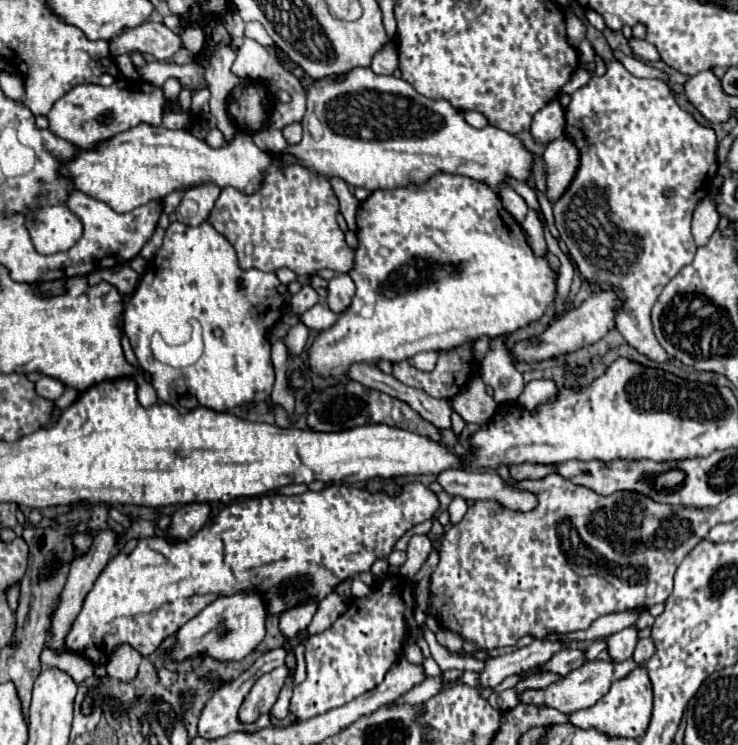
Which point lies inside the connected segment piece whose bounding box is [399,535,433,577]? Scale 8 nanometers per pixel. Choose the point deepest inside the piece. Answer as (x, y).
(419, 547)

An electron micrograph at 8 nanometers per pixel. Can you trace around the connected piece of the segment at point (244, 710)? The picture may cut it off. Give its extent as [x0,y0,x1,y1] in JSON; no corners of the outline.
[239,665,287,723]

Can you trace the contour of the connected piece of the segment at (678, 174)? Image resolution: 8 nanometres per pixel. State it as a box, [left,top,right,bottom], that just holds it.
[553,61,719,363]

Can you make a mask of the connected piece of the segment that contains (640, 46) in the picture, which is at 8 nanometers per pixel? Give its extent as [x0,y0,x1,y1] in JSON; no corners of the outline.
[627,37,659,63]

